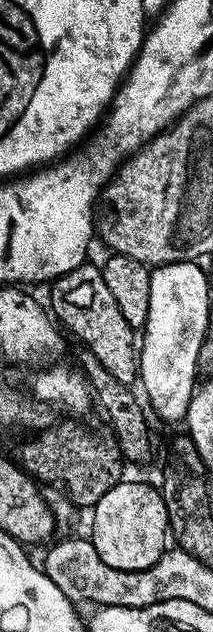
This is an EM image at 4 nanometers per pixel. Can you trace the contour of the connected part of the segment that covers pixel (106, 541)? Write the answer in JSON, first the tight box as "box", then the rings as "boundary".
{"box":[90,479,170,571],"boundary":[[[121,479],[91,510],[92,533],[90,540],[102,563],[118,571],[142,571],[148,569],[166,551],[170,541],[168,512],[164,494],[152,485],[143,485],[140,481]]]}

